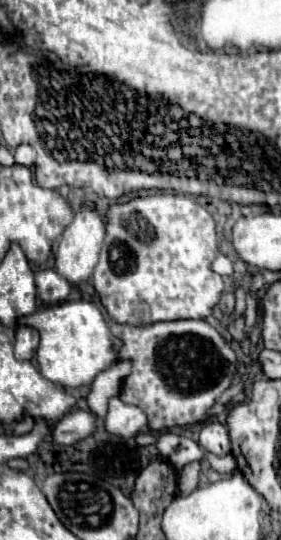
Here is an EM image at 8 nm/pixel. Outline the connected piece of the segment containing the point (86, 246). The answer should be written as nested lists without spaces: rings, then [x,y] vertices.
[[[89,206],[81,208],[73,222],[65,228],[61,242],[57,246],[57,254],[55,254],[55,270],[69,280],[73,286],[81,286],[89,280],[97,260],[99,260],[99,252],[101,252],[101,244],[103,244],[103,236],[105,236],[105,224],[99,218],[99,214],[95,214]]]

